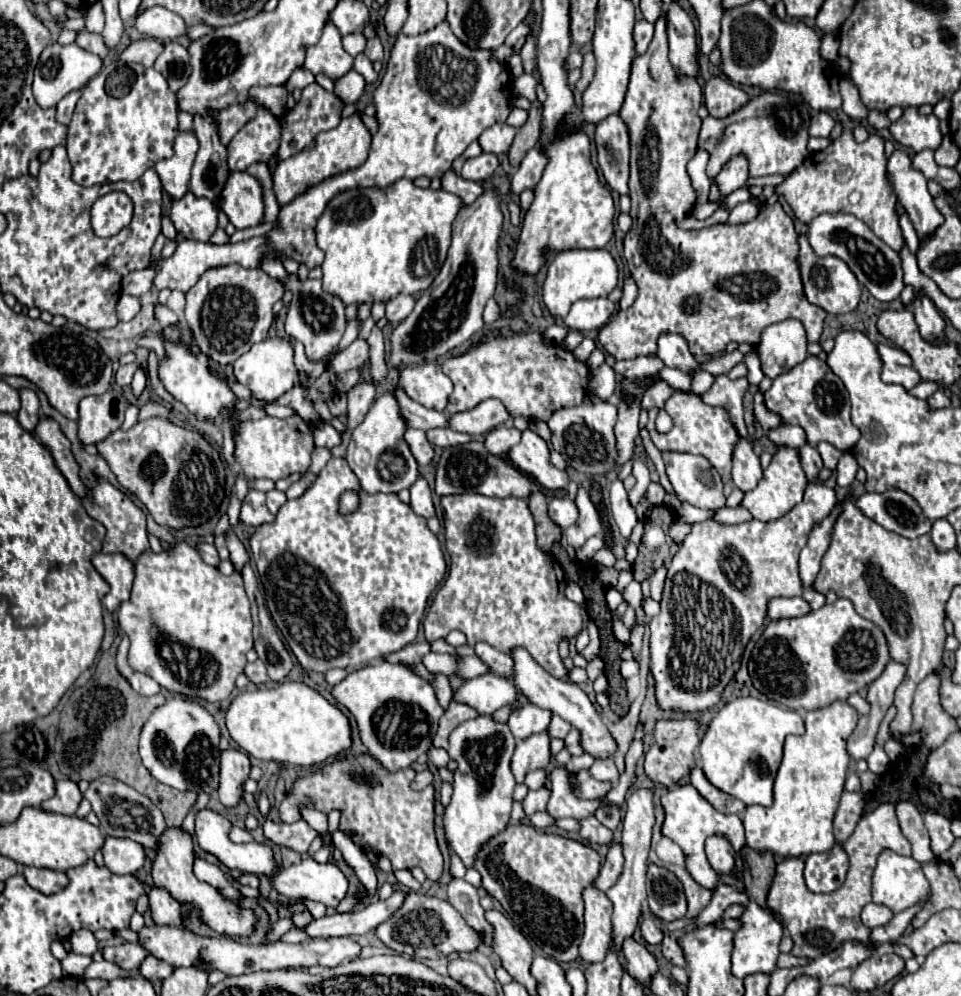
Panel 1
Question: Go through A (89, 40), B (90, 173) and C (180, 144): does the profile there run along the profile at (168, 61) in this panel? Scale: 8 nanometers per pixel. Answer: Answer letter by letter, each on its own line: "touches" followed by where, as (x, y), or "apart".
A: apart
B: touches (165, 79)
C: apart

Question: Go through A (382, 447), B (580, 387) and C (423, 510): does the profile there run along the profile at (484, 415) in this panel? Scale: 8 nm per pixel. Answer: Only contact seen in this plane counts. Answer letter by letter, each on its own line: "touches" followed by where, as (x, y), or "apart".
A: apart
B: touches (481, 401)
C: apart

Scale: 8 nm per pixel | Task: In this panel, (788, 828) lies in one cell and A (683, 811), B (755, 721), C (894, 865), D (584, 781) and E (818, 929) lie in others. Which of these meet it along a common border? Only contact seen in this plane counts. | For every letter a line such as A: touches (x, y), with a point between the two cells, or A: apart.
A: touches (743, 830)
B: touches (779, 765)
C: apart
D: apart
E: touches (791, 856)

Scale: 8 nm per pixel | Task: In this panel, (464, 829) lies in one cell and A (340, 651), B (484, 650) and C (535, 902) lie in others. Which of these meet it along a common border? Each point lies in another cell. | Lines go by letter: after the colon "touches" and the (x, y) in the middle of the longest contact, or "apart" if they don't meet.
A: apart
B: apart
C: touches (486, 841)

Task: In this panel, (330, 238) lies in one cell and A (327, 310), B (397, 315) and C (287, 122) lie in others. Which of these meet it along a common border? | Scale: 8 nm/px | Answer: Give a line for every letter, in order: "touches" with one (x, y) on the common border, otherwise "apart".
A: touches (331, 294)
B: touches (402, 293)
C: apart

